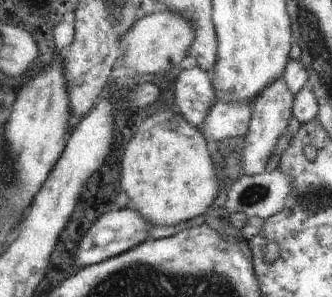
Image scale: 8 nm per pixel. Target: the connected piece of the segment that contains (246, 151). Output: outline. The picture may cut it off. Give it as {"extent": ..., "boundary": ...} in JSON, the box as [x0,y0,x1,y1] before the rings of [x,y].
{"extent":[239,77,293,176],"boundary":[[[282,77],[278,81],[274,81],[274,83],[270,83],[270,87],[262,89],[262,93],[254,99],[249,131],[239,151],[240,155],[242,155],[240,157],[242,174],[252,176],[265,173],[267,163],[272,157],[272,151],[276,150],[279,138],[286,133],[286,129],[291,123],[293,103],[293,95],[288,91]]]}

